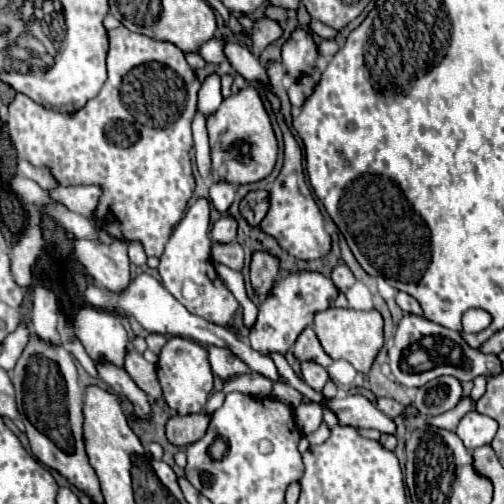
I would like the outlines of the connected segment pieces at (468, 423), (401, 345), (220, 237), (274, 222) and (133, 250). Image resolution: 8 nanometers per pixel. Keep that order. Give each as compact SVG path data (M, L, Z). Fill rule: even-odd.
M472 410L460 420L460 424L456 428L456 434L464 442L464 446L472 452L478 446L490 444L496 430L498 430L498 424L492 418Z
M404 314L394 336L394 346L388 352L388 364L394 374L394 380L406 388L420 388L438 376L454 376L460 382L472 382L476 376L486 376L486 362L496 362L496 374L502 372L496 354L482 354L480 350L470 348L460 332L442 328L440 324L434 324L416 314ZM426 336L434 338L436 342L432 350L426 350L422 346L422 340Z
M224 214L212 226L212 240L216 240L216 242L234 242L236 240L236 228L238 228L236 218L230 216L230 214Z
M278 114L278 122L282 126L284 132L284 166L278 174L278 178L274 180L274 186L270 190L270 210L266 214L266 218L262 220L260 228L274 236L278 240L278 244L292 256L300 258L300 260L314 260L320 258L324 254L328 254L330 250L330 236L324 232L324 218L318 210L318 204L312 198L312 192L306 184L304 178L304 168L302 168L302 150L298 146L298 142L294 140L294 136L290 134L288 126L282 122L280 114Z
M130 242L128 244L128 256L130 256L130 262L134 264L134 266L144 266L146 264L146 252L144 252L144 248L142 248L142 244L138 244L138 242Z

